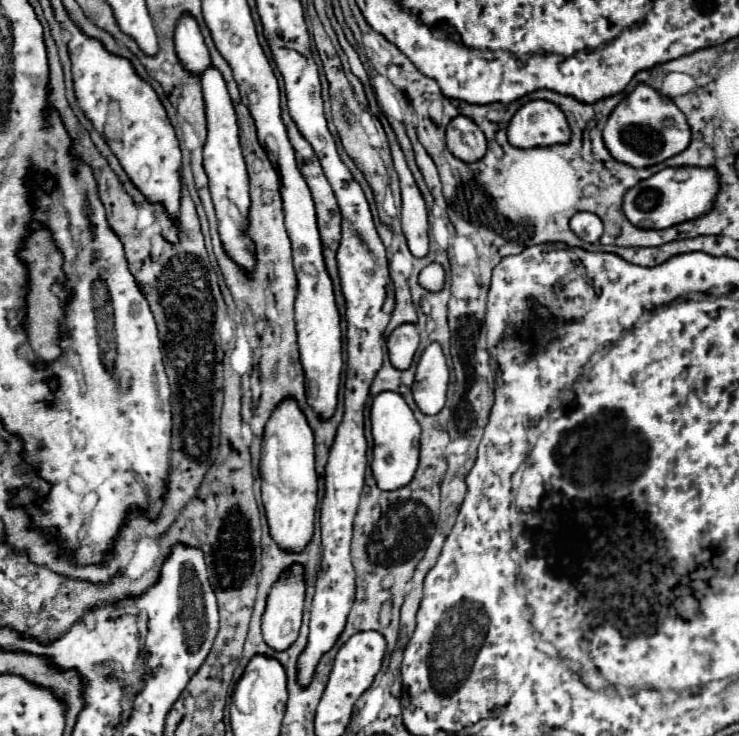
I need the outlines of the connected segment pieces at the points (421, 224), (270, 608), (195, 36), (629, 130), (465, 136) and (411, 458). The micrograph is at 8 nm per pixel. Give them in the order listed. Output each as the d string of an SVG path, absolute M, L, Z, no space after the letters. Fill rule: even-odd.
M389 134L389 144L391 144L391 154L393 154L393 164L395 164L395 170L397 170L399 180L401 180L403 234L407 238L411 254L417 256L417 258L423 258L429 252L429 234L427 234L429 220L427 220L425 200L421 196L421 190L415 184L415 178L413 178L411 170L407 168L403 150L399 148L393 134Z
M295 564L289 570L285 570L285 574L281 574L281 578L275 582L263 614L263 640L275 652L287 650L297 640L301 628L301 616L303 616L303 598L305 598L303 566Z
M183 14L175 28L175 50L189 74L201 76L211 66L211 56L203 42L203 34L199 32L195 18L189 14Z
M639 84L611 112L603 128L603 140L615 160L635 168L645 168L683 152L691 142L691 128L685 114L673 104L673 100L663 100L651 86Z
M455 116L447 124L447 148L463 162L475 162L487 152L487 140L471 118Z
M377 394L371 406L371 426L373 426L373 478L381 490L399 490L413 480L419 462L419 436L421 428L413 416L413 410L399 394Z

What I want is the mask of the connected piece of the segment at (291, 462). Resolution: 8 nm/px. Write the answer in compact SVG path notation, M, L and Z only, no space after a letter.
M293 400L281 402L271 414L261 450L263 506L269 522L269 534L285 552L303 552L313 538L313 522L317 508L317 472L313 432Z

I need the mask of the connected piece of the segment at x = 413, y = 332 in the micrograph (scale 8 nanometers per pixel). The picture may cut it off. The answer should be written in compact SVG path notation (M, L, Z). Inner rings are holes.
M405 324L405 326L399 326L397 330L393 330L393 334L387 340L391 364L397 370L407 370L413 362L417 346L419 346L419 332L417 332L415 324Z

